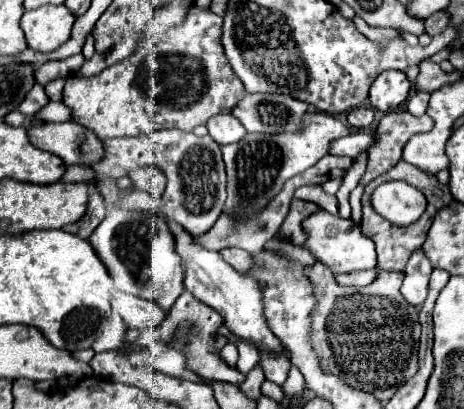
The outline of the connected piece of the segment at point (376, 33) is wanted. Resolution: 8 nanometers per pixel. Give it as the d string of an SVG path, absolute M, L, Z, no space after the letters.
M353 16L353 22L355 22L355 26L367 36L367 38L371 38L371 40L391 40L391 36L401 36L399 32L395 32L395 30L391 30L391 28L373 28L373 26L367 26L361 18L357 18L357 16Z

